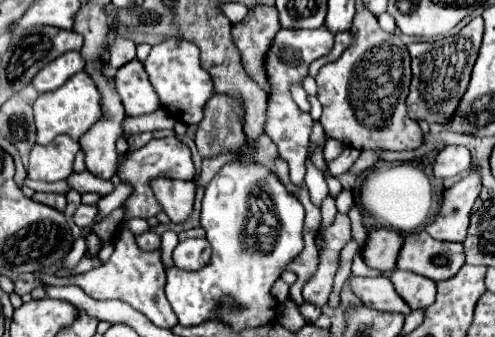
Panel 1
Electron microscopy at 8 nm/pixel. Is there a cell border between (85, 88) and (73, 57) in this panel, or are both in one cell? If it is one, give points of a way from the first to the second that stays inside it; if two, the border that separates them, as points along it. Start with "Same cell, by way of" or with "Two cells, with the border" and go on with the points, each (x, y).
Two cells, with the border (39, 94), (57, 90), (66, 83), (68, 78), (84, 71)

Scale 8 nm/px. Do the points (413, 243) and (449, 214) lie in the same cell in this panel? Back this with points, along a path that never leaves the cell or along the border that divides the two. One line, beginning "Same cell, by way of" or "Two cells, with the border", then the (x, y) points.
Two cells, with the border (424, 228), (426, 229), (426, 232), (428, 232), (428, 234), (432, 236), (432, 238), (435, 238), (436, 240), (462, 243)

